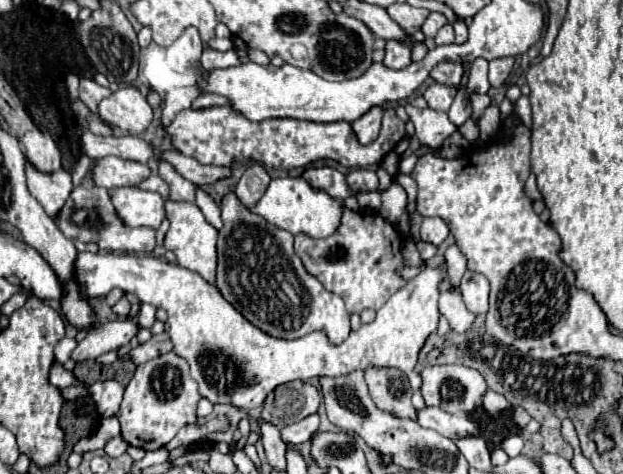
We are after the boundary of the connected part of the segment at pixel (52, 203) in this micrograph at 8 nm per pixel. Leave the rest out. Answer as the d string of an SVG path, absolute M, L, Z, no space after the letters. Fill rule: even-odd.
M26 166L26 176L30 194L42 204L44 212L56 220L74 188L70 174L66 170L58 170L56 174L40 174L38 170L32 170L32 166Z

